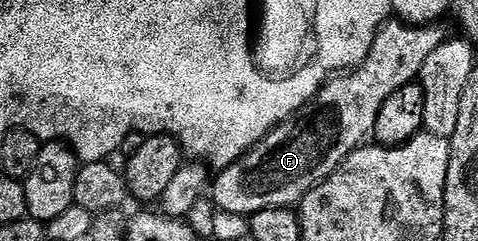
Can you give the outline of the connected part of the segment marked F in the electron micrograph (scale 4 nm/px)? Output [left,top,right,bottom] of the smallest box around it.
[213,18,448,218]

